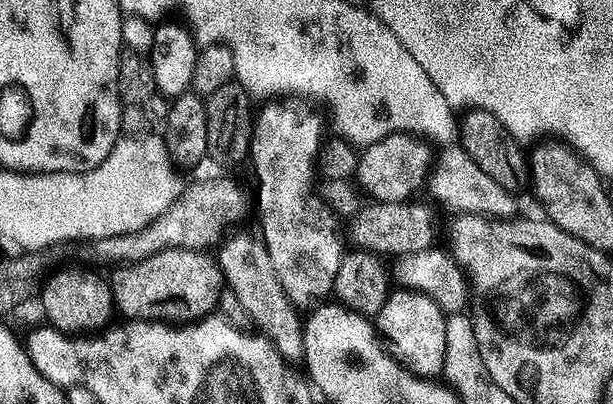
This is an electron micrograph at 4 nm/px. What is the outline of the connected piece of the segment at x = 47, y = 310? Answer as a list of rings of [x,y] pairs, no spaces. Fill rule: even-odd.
[[[60,268],[53,273],[52,277],[44,283],[39,295],[38,301],[40,306],[44,309],[44,314],[49,323],[55,329],[63,332],[63,334],[70,334],[73,336],[83,335],[85,332],[100,332],[105,329],[113,321],[114,303],[112,301],[112,288],[107,277],[99,278],[98,275],[92,271],[92,268],[84,268],[88,270],[68,270],[69,268]]]

